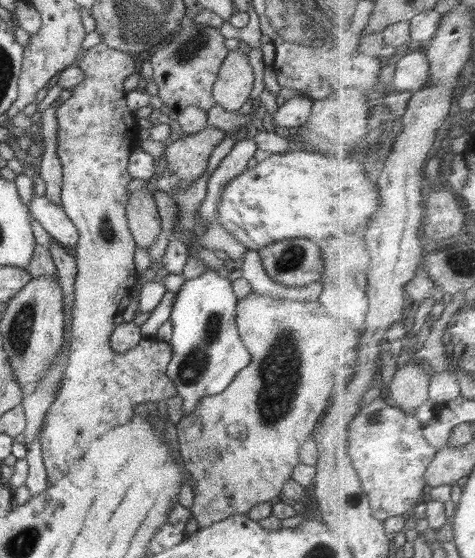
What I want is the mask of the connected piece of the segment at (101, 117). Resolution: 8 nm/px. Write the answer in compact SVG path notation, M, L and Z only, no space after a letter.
M101 42L98 45L95 45L95 47L87 49L87 53L85 53L83 59L79 61L77 67L79 67L79 70L83 70L83 74L85 74L83 81L73 87L70 90L71 97L69 97L67 101L63 101L63 103L55 109L57 123L59 126L59 131L57 131L57 155L59 156L59 160L61 160L61 168L63 168L61 206L67 214L67 217L75 224L79 234L79 239L76 246L71 250L73 252L73 256L75 257L77 268L74 283L74 303L73 310L71 310L70 319L70 322L72 323L71 335L68 339L64 339L62 342L62 349L60 349L60 353L58 353L58 355L67 354L68 362L65 366L65 371L63 377L61 378L60 388L58 389L55 401L51 404L51 407L46 413L44 419L45 422L41 425L43 426L43 429L39 430L42 447L42 460L44 466L46 467L49 484L57 483L59 479L63 479L63 477L65 477L65 473L69 473L69 469L65 469L65 467L75 465L75 463L77 463L77 459L81 459L81 457L83 457L83 453L85 453L85 449L89 449L89 441L91 441L93 437L103 435L103 433L111 431L113 427L119 427L119 425L129 423L131 415L133 415L133 413L137 413L137 409L135 408L136 405L142 405L144 403L149 403L149 401L155 401L159 403L162 408L161 413L163 413L163 411L166 411L166 408L164 407L166 401L170 397L177 394L176 387L172 384L172 381L169 379L168 373L166 372L172 358L172 349L170 348L169 342L160 341L157 338L151 337L144 338L141 339L141 341L139 341L133 349L129 349L126 353L117 353L116 351L113 351L110 346L110 337L115 326L113 323L113 318L118 313L118 307L121 305L123 297L130 296L138 278L138 273L136 272L135 264L133 263L136 241L130 232L128 219L126 216L126 207L130 198L130 191L127 188L127 184L132 179L131 175L129 175L129 171L127 171L127 165L129 164L130 153L135 147L135 141L138 135L99 135L99 133L139 133L140 127L138 126L135 115L128 109L126 103L126 93L125 89L123 89L123 81L139 70L139 64L138 62L134 62L129 54L115 50Z

